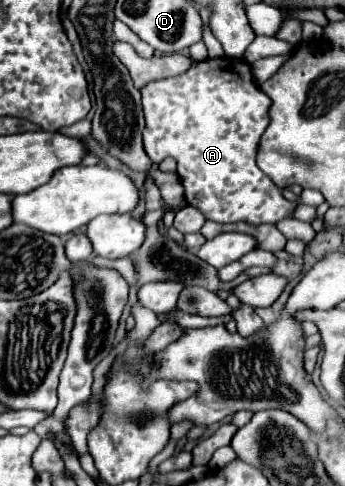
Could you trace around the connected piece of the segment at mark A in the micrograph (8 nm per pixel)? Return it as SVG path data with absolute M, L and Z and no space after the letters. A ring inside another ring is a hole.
M216 57L194 63L186 73L150 81L140 89L146 129L144 151L152 163L174 157L186 203L218 223L278 223L292 217L300 201L282 197L282 189L256 165L260 135L270 123L270 97L256 85L252 67L242 59Z

